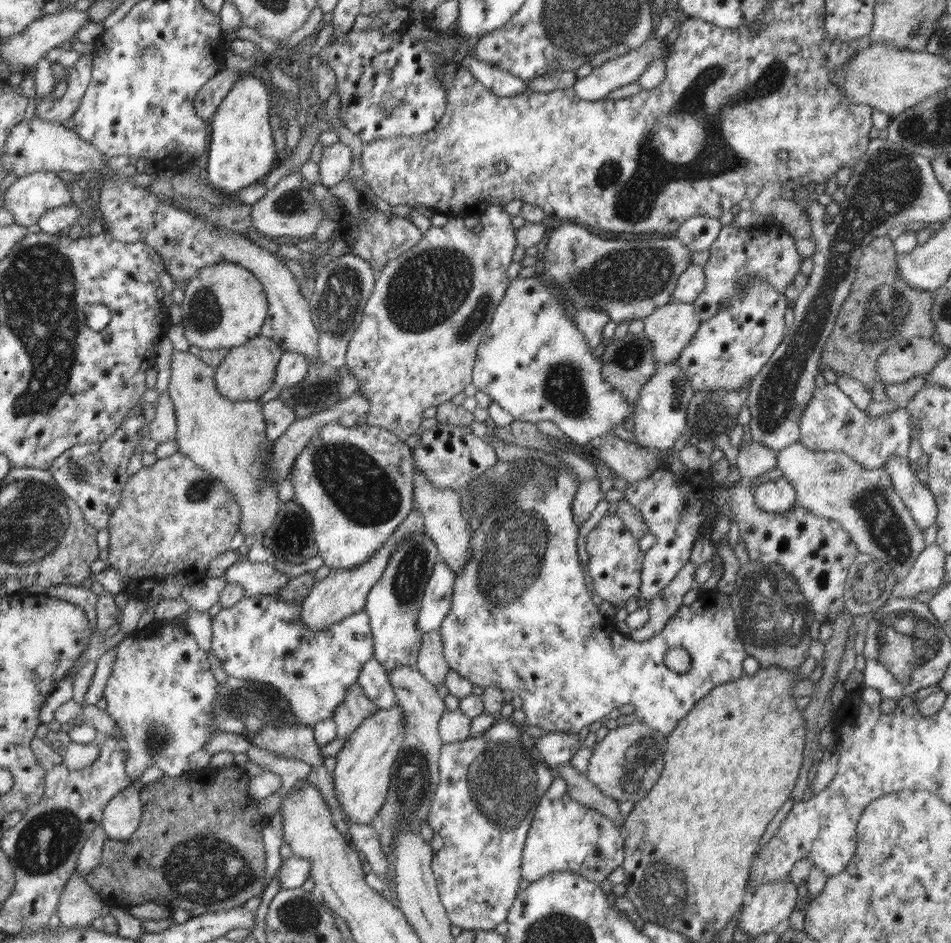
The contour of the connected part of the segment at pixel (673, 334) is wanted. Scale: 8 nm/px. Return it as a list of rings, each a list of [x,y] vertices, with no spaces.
[[[676,300],[656,307],[643,322],[643,334],[652,343],[653,357],[659,365],[676,361],[700,324],[693,303]]]

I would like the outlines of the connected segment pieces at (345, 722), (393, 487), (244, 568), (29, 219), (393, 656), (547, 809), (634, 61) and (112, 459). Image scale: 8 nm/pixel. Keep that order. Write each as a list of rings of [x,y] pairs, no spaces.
[[[356,682],[350,689],[346,690],[344,701],[340,703],[332,715],[337,726],[337,738],[348,739],[348,736],[358,728],[357,726],[360,726],[362,721],[378,710],[380,710],[378,706],[364,695],[364,690]]]
[[[338,421],[325,424],[310,439],[310,442],[301,450],[300,454],[294,459],[292,470],[287,477],[290,477],[294,487],[294,498],[312,519],[313,533],[315,545],[318,547],[319,555],[323,558],[323,562],[331,569],[356,569],[370,555],[373,555],[378,548],[392,536],[397,526],[408,516],[413,509],[413,478],[414,468],[412,468],[413,456],[412,449],[406,445],[405,441],[400,440],[395,434],[389,430],[380,427],[370,426],[368,423],[363,425],[354,425],[351,427],[342,426]]]
[[[243,556],[228,567],[224,578],[227,584],[239,584],[246,597],[259,594],[276,595],[289,581],[289,578],[272,564],[251,562]]]
[[[48,171],[17,178],[3,194],[1,207],[14,215],[14,223],[22,227],[36,225],[52,208],[73,205],[70,186]]]
[[[425,532],[413,534],[399,542],[398,548],[391,558],[388,558],[387,567],[384,569],[378,582],[370,589],[366,606],[363,608],[369,616],[369,623],[374,641],[373,656],[388,671],[396,667],[415,665],[423,641],[423,630],[418,626],[418,617],[421,602],[428,579],[436,561],[440,560],[434,541]]]
[[[555,776],[541,796],[528,829],[521,864],[522,876],[531,883],[555,872],[568,871],[601,884],[623,863],[624,839],[622,825],[614,824],[596,810],[572,800],[564,779]]]
[[[649,37],[641,47],[594,68],[588,76],[578,79],[573,92],[582,100],[604,99],[612,90],[638,82],[653,60],[665,55],[669,44],[660,37]]]
[[[143,412],[141,415],[135,415],[133,417],[124,419],[122,424],[104,441],[98,446],[91,446],[90,444],[76,445],[68,450],[65,450],[54,462],[49,470],[51,472],[54,485],[58,487],[68,498],[74,500],[79,504],[82,514],[84,515],[84,520],[90,526],[100,530],[102,528],[107,528],[109,523],[110,515],[112,511],[118,506],[121,490],[124,483],[128,481],[128,463],[131,456],[139,448],[139,444],[145,442],[148,439],[148,434],[146,438],[141,440],[141,430],[145,428],[148,424],[146,419],[144,419]]]

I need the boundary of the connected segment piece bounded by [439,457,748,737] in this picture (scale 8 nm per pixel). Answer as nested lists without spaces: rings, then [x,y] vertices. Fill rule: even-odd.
[[[527,458],[516,460],[516,470],[518,470],[517,482],[513,484],[513,488],[505,494],[505,500],[499,502],[497,506],[493,506],[485,518],[482,518],[480,527],[474,531],[471,538],[470,558],[464,565],[462,571],[456,574],[455,583],[453,584],[452,606],[442,621],[439,628],[442,635],[442,642],[444,645],[444,656],[448,663],[449,669],[454,670],[460,674],[465,680],[468,680],[473,686],[479,686],[482,689],[494,688],[502,689],[502,692],[509,690],[514,697],[522,699],[524,714],[526,715],[525,724],[530,726],[538,726],[546,733],[560,733],[566,732],[577,735],[583,728],[589,726],[593,722],[602,721],[614,709],[620,709],[624,705],[632,704],[636,707],[636,719],[653,730],[661,733],[664,736],[670,735],[678,721],[683,720],[686,714],[692,710],[692,706],[700,698],[708,696],[708,692],[720,684],[726,682],[734,682],[740,680],[746,673],[743,669],[742,662],[748,654],[745,654],[744,645],[738,635],[738,626],[736,625],[736,617],[732,607],[730,606],[730,599],[728,595],[722,596],[721,592],[714,590],[708,592],[708,606],[704,594],[706,590],[701,590],[699,598],[690,605],[682,605],[668,620],[667,625],[660,631],[660,634],[649,638],[648,640],[640,641],[632,640],[628,635],[618,632],[614,621],[604,617],[599,612],[599,607],[594,605],[591,597],[593,592],[590,590],[589,583],[585,581],[586,574],[582,571],[580,559],[578,558],[578,545],[576,539],[578,538],[579,529],[582,524],[575,522],[575,516],[572,512],[572,501],[577,491],[578,483],[574,479],[574,472],[564,472],[555,467],[548,466],[542,463],[540,459]],[[670,647],[680,647],[690,653],[691,664],[688,671],[674,672],[664,664],[664,655]]]

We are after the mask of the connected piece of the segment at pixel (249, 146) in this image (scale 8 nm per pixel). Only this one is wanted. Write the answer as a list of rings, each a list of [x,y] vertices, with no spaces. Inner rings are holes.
[[[252,74],[242,75],[223,99],[213,117],[210,148],[208,148],[208,178],[206,183],[221,194],[228,196],[252,183],[261,182],[280,157],[274,147],[274,138],[268,122],[270,96],[259,78]]]

